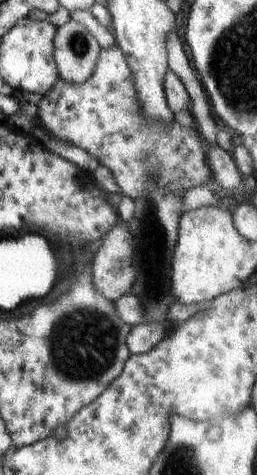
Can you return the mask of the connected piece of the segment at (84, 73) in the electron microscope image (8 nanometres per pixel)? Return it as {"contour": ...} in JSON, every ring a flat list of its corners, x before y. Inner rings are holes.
{"contour":[[71,19,57,26,53,44,59,77,71,84,87,82,102,48,88,28]]}

